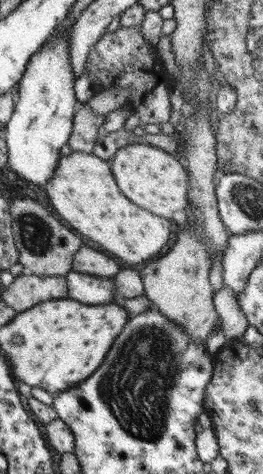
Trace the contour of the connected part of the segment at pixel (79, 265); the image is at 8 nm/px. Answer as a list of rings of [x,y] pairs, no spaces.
[[[84,245],[73,255],[71,270],[102,278],[114,277],[120,271],[113,259]]]

